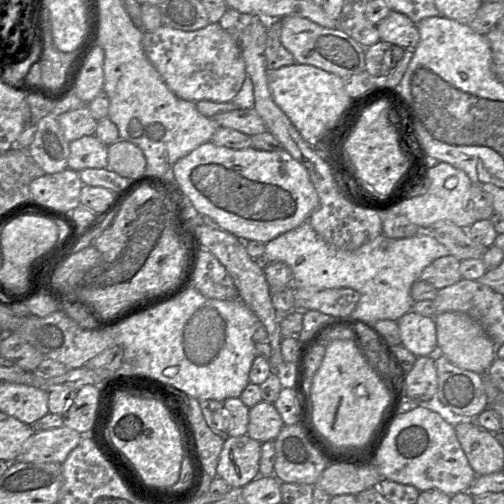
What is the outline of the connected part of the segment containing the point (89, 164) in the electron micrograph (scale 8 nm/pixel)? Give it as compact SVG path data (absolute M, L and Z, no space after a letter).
M95 135L69 143L68 168L80 172L86 168L106 168L107 165L108 146Z

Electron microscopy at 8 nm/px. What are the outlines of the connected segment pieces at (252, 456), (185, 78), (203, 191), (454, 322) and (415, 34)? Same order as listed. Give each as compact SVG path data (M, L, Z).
M247 434L229 437L225 440L219 456L217 476L224 479L231 488L243 488L256 479L260 476L261 445L261 442L252 439Z
M210 23L192 32L161 26L143 33L142 47L168 88L182 100L231 102L247 77L237 39L219 23Z
M206 142L180 158L173 166L173 173L175 184L185 197L185 202L189 200L199 213L209 219L209 222L240 240L267 243L307 221L319 205L319 197L308 170L284 148L274 151L252 147L234 150Z
M444 312L435 317L438 352L456 366L486 375L497 358L497 348L483 327L472 317L462 312Z
M391 10L377 25L380 40L405 49L414 49L420 40L417 24L407 15Z

